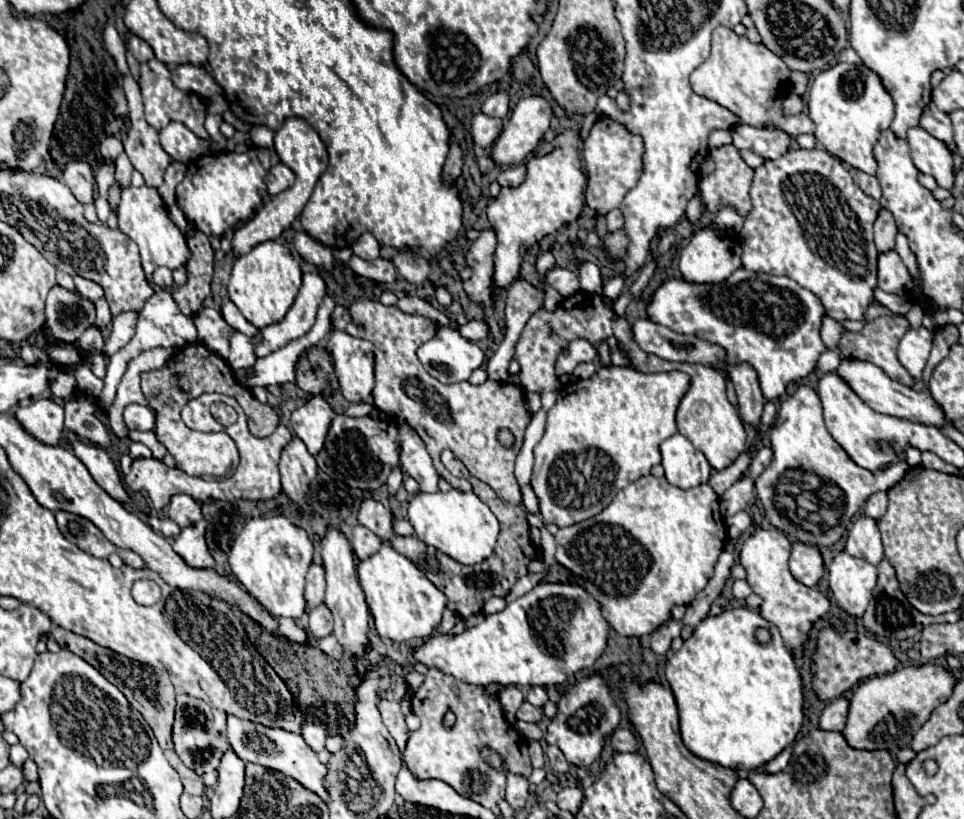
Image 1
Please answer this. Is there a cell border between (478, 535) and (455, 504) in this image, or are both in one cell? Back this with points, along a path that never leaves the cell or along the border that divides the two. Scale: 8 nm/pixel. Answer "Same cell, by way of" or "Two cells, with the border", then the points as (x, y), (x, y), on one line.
Same cell, by way of (464, 522)

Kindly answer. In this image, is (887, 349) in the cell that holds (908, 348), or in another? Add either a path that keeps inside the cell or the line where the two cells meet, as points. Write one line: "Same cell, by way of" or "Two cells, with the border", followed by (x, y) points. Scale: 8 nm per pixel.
Two cells, with the border (911, 328), (905, 332), (905, 336), (901, 338), (897, 349), (899, 361), (914, 380), (911, 386)

